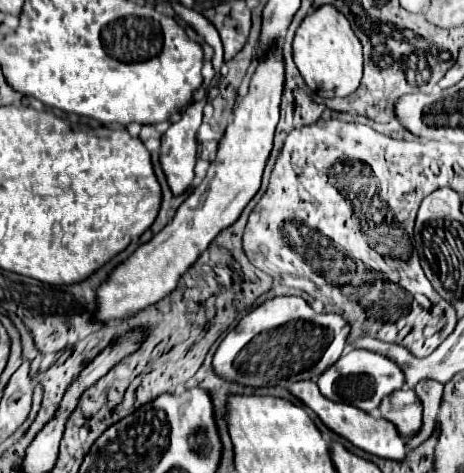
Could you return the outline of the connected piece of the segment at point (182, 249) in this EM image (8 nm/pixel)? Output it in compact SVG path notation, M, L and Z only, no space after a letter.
M274 48L270 56L262 56L250 78L248 94L234 106L234 122L226 128L218 146L218 156L210 162L208 174L194 186L192 194L182 202L172 222L168 222L150 242L142 244L130 258L120 262L96 290L96 322L120 320L136 314L146 306L168 296L180 276L196 262L214 236L238 220L244 206L260 188L262 172L272 150L272 136L280 114L280 96L284 84L284 68L280 50Z

